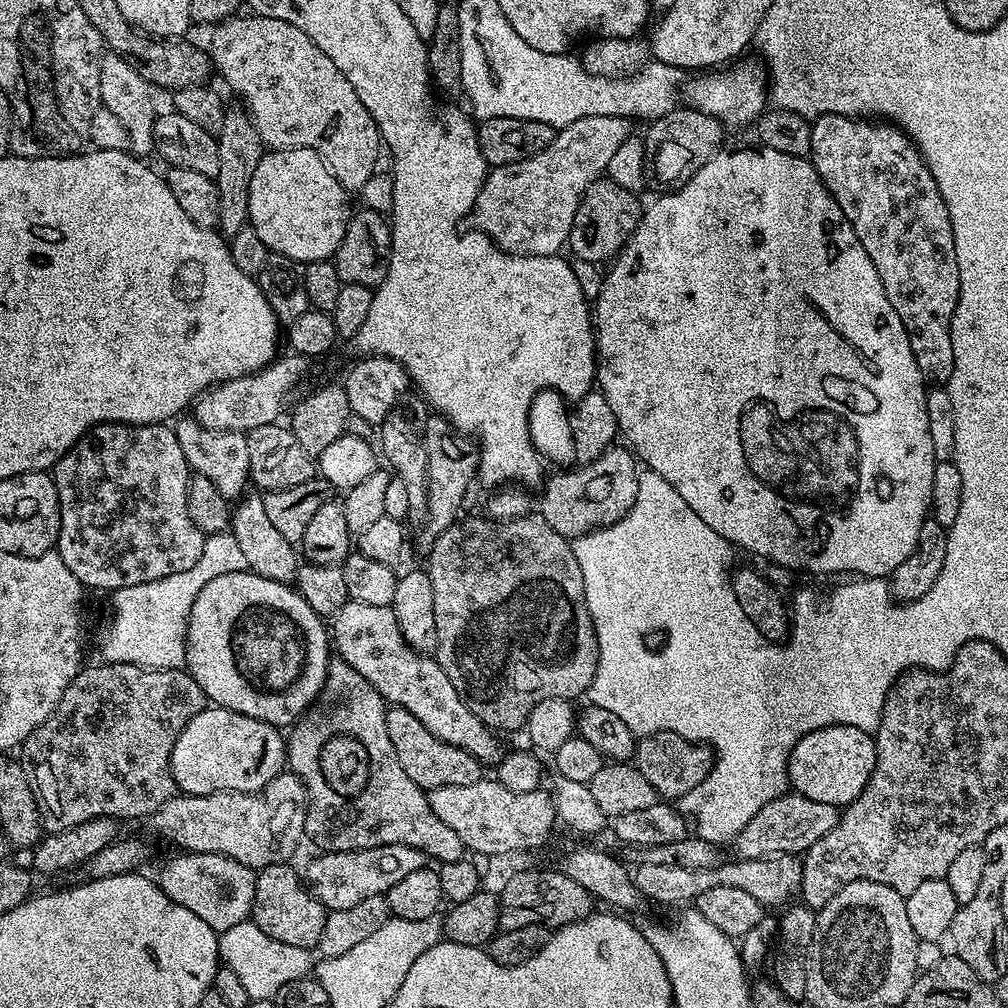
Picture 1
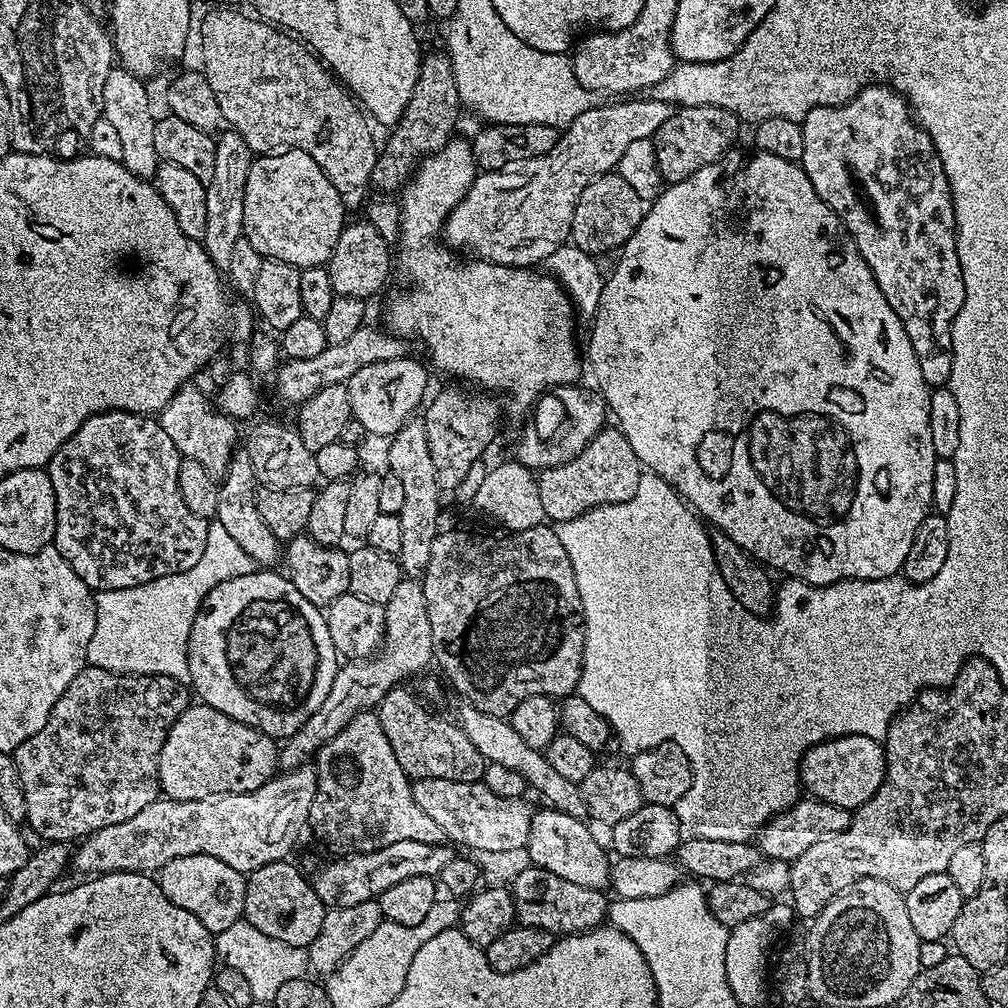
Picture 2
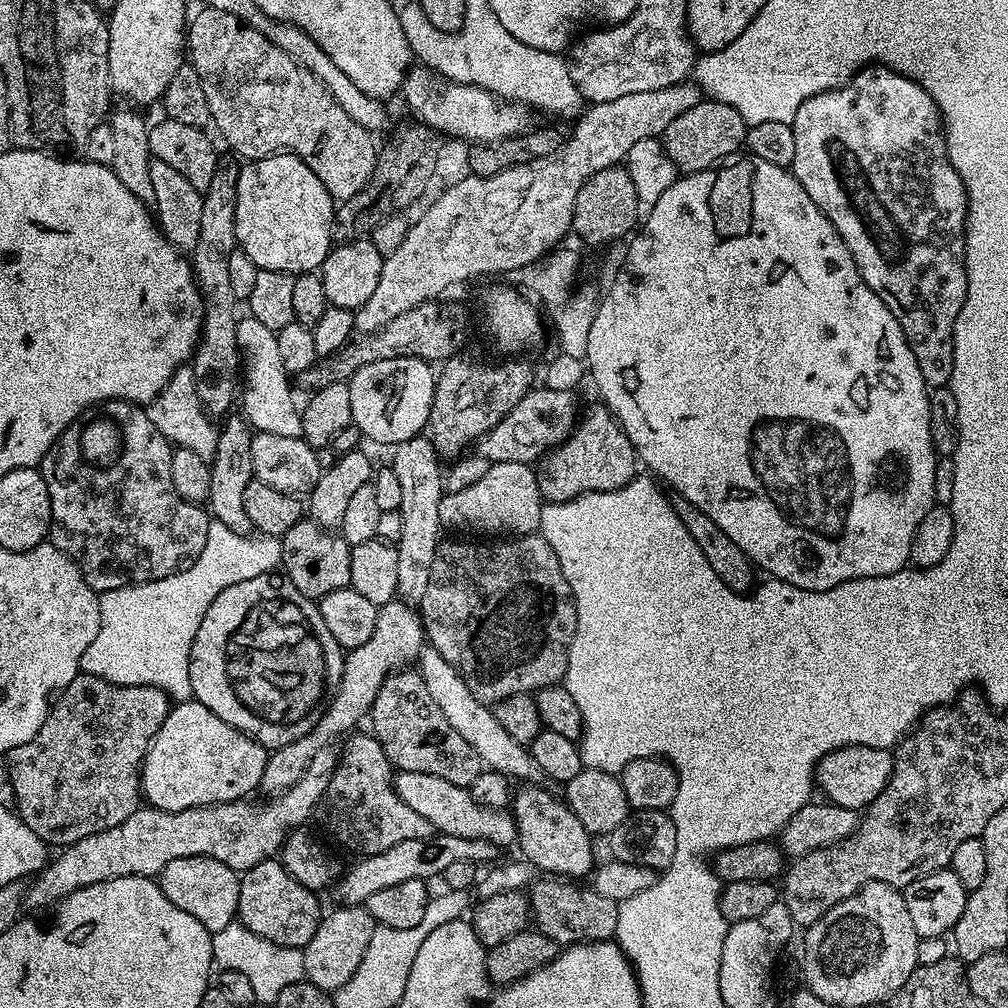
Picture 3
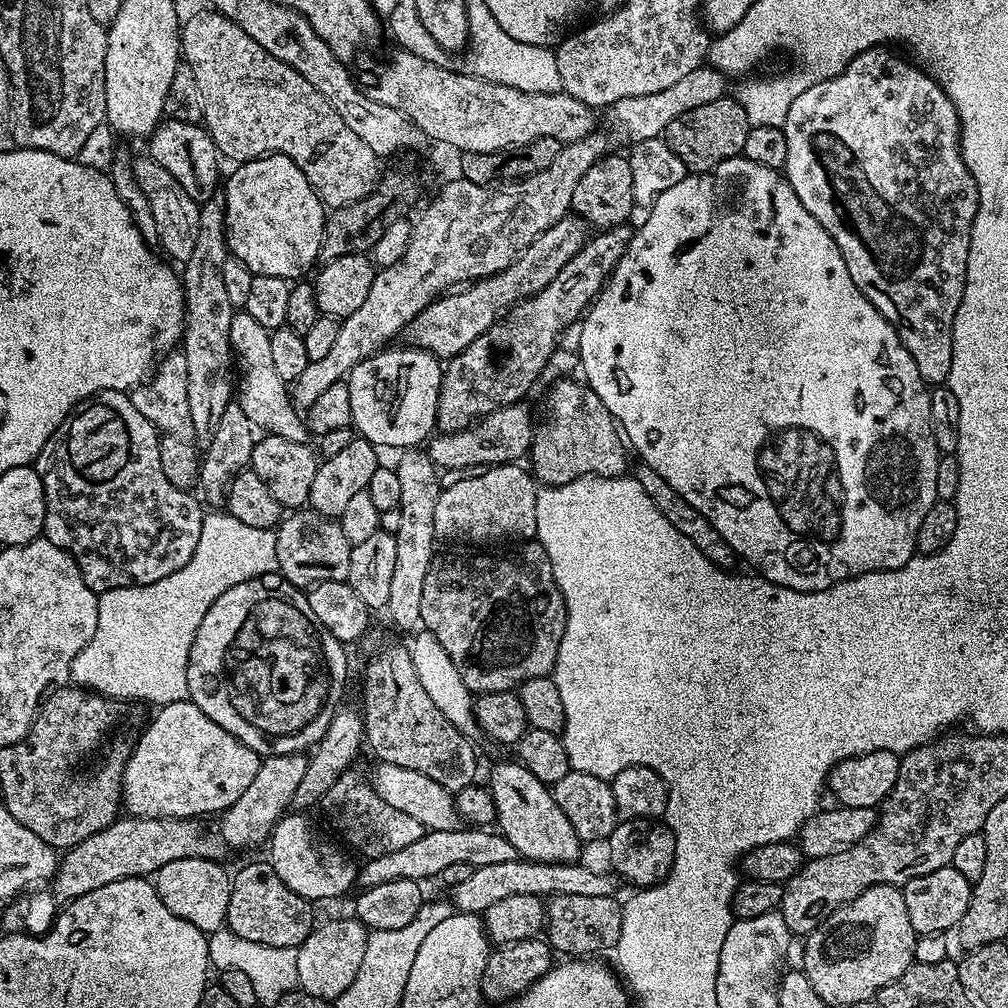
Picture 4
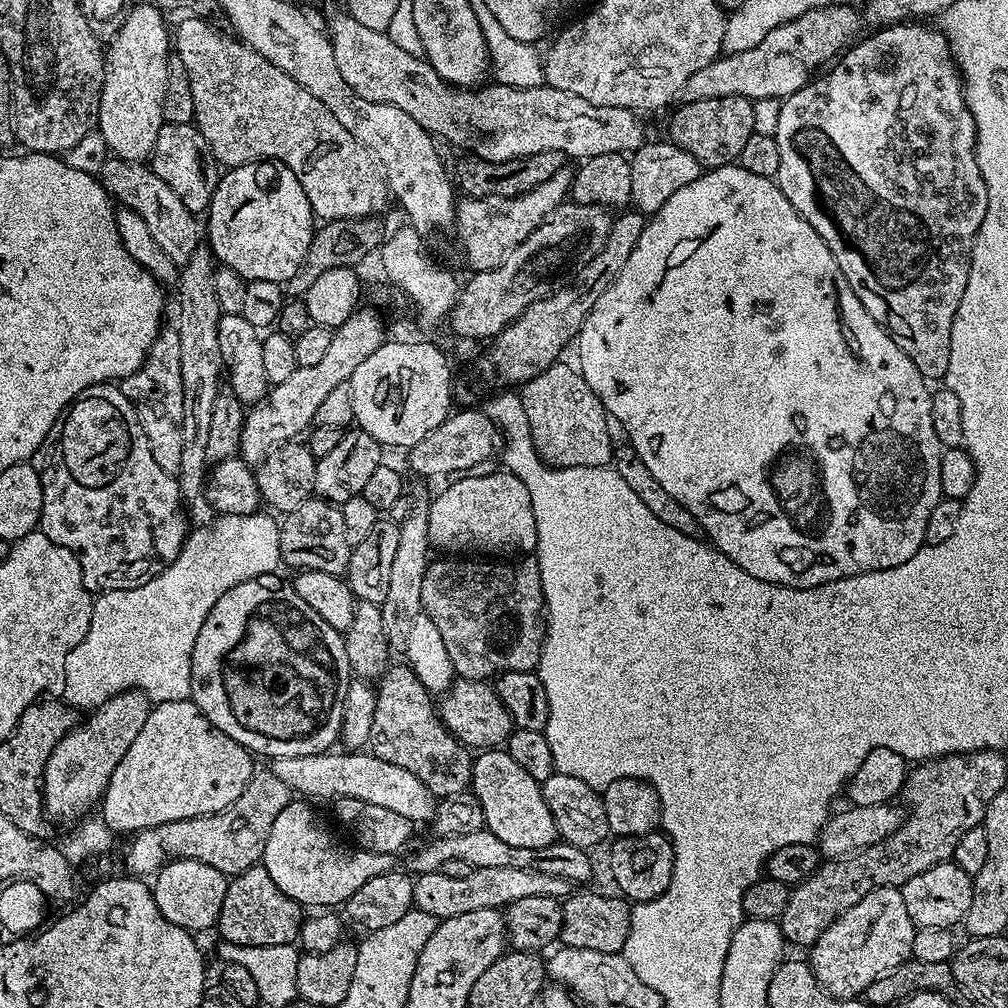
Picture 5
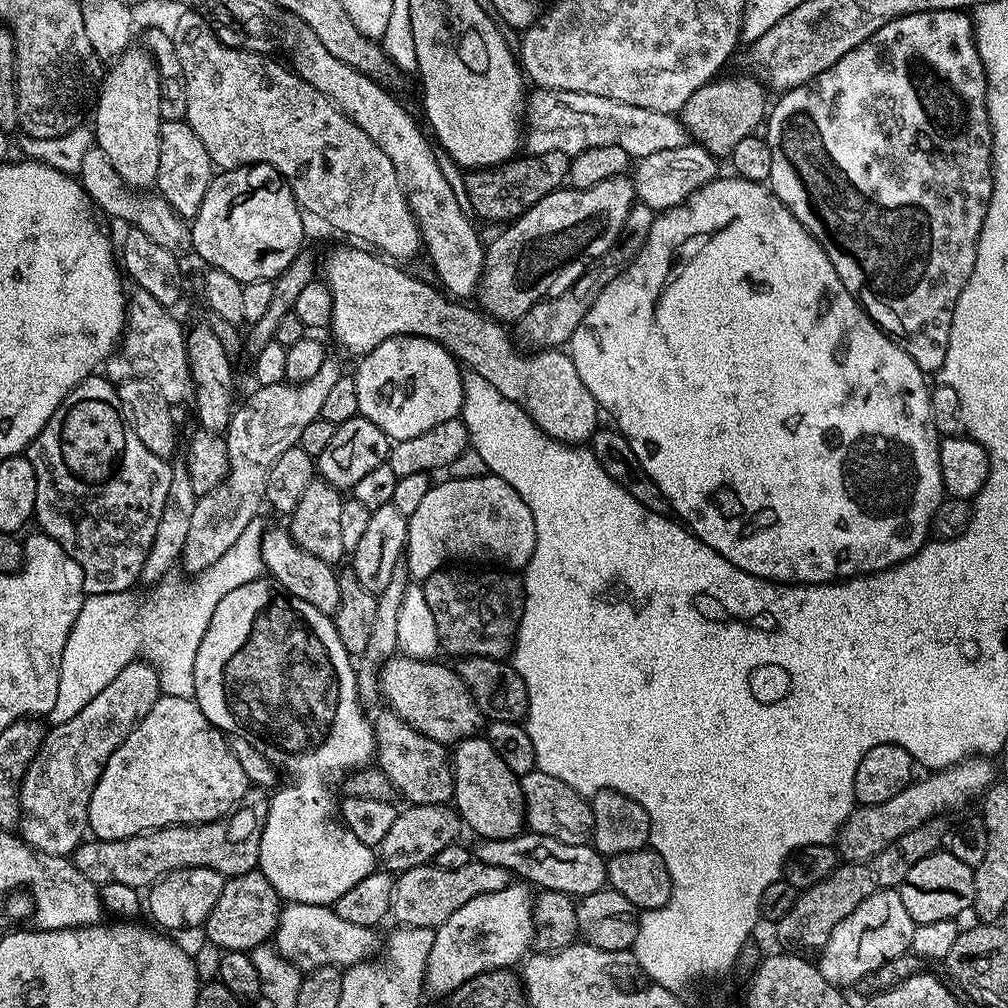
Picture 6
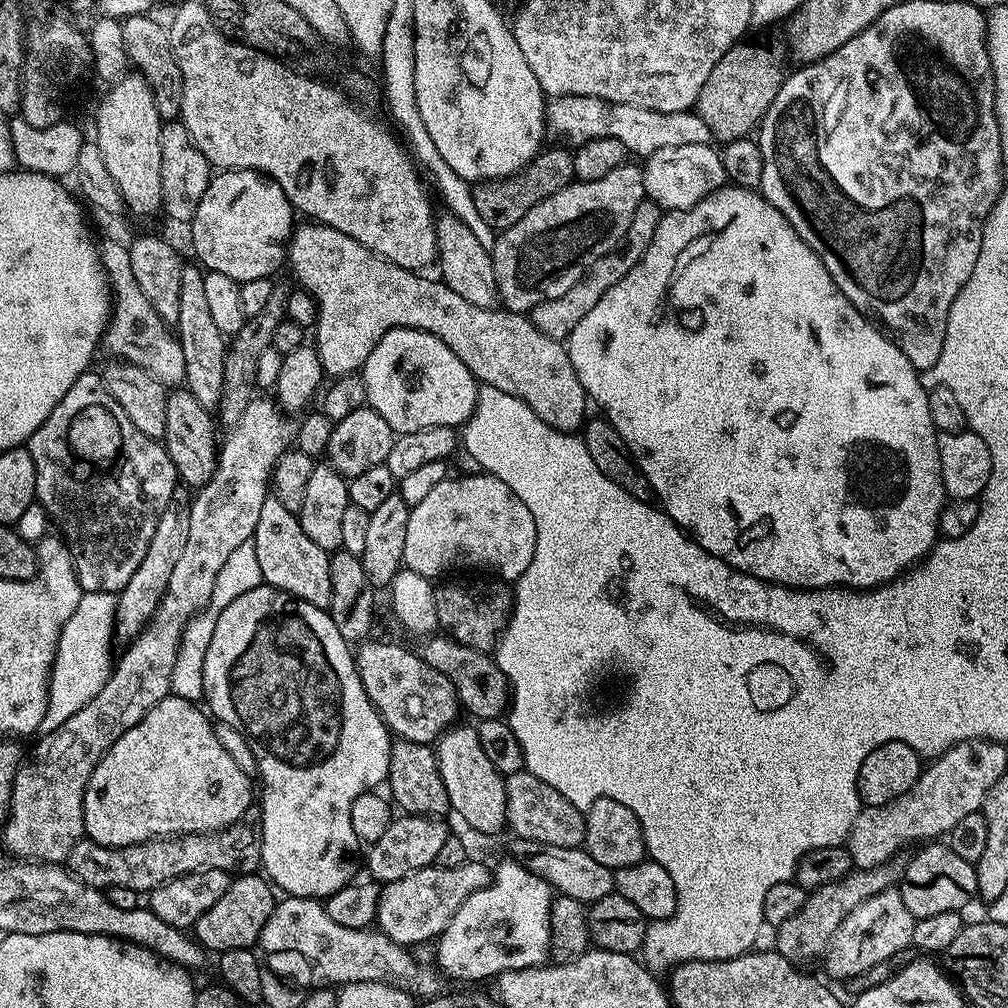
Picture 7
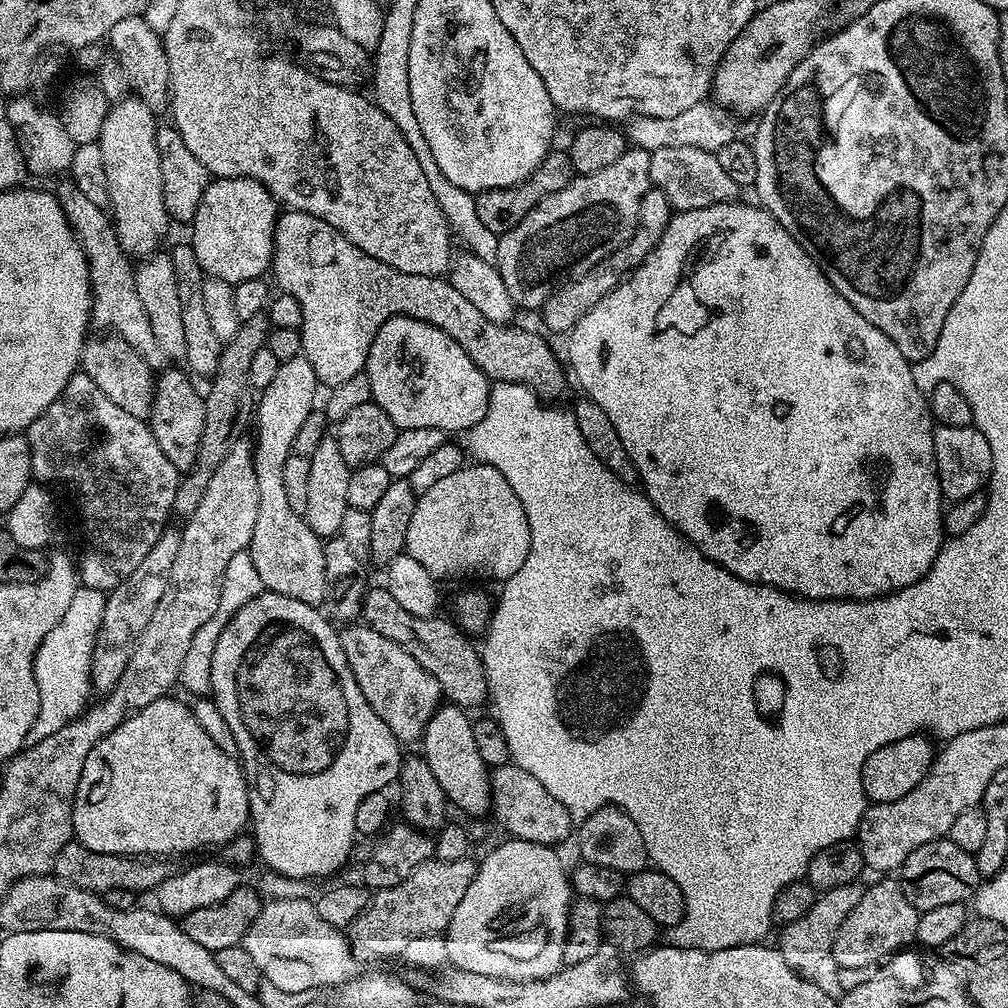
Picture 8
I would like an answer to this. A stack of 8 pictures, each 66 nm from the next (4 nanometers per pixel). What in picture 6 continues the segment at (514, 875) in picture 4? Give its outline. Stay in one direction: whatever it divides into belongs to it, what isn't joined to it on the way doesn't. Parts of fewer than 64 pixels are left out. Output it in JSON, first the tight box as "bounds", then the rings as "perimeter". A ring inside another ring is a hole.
{"bounds":[390,862,514,929],"perimeter":[[[470,862],[462,870],[442,870],[435,863],[423,864],[395,877],[390,916],[400,926],[437,929],[447,924],[450,914],[464,912],[471,899],[501,891],[511,885],[513,880],[514,876],[508,870],[479,862]]]}

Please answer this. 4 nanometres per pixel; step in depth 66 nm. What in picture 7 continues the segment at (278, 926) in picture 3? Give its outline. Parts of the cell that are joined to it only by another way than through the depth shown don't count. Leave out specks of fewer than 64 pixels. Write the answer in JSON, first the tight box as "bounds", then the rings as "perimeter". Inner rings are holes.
{"bounds":[194,875,277,954],"perimeter":[[[237,875],[229,883],[226,894],[222,894],[222,898],[218,898],[218,902],[214,902],[214,906],[210,906],[210,910],[206,910],[206,914],[202,914],[202,918],[198,918],[198,922],[194,926],[195,939],[207,951],[209,948],[213,954],[235,948],[252,948],[263,934],[263,927],[266,926],[277,903],[277,893],[263,875]]]}

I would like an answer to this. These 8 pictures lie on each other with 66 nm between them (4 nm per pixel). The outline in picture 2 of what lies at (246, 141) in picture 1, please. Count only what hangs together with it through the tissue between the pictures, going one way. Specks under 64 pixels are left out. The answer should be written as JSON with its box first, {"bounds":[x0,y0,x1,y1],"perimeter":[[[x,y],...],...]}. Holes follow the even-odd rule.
{"bounds":[202,128,254,268],"perimeter":[[[229,128],[223,132],[225,133],[221,137],[219,135],[216,140],[214,175],[210,178],[210,182],[205,184],[206,229],[202,238],[208,257],[219,268],[228,266],[236,241],[243,239],[244,223],[242,219],[246,181],[254,159],[254,154],[240,134]]]}

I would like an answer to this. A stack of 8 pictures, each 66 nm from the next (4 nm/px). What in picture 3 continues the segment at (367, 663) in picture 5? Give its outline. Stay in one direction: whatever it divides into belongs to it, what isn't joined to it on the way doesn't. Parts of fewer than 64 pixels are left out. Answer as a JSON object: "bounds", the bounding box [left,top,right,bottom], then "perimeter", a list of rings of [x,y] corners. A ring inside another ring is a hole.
{"bounds":[371,671,482,789],"perimeter":[[[419,671],[394,672],[386,678],[382,690],[378,690],[378,698],[374,698],[371,720],[371,735],[376,737],[382,750],[386,750],[393,769],[432,774],[467,789],[480,776],[482,765],[478,754],[474,754],[474,746],[446,722],[442,710],[438,710],[434,698],[430,698],[430,690],[426,690]]]}

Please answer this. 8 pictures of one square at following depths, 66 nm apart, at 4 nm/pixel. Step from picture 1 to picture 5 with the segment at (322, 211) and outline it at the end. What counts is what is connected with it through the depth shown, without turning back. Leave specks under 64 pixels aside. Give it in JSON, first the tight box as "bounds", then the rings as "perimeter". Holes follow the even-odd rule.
{"bounds":[206,160,314,286],"perimeter":[[[276,160],[229,167],[216,183],[206,219],[207,245],[223,267],[234,270],[246,281],[261,280],[281,286],[298,274],[314,231],[310,198],[306,198],[302,182],[298,182],[294,170]]]}

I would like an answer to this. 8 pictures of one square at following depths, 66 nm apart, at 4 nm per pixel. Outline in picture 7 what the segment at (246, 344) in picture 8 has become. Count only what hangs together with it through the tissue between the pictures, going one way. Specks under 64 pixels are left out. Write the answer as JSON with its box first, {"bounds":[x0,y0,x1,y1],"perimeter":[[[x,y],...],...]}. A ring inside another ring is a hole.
{"bounds":[218,283,289,426],"perimeter":[[[277,283],[270,294],[270,302],[266,302],[266,307],[258,315],[247,317],[242,330],[238,330],[227,345],[224,353],[224,394],[218,409],[220,420],[225,426],[236,424],[242,410],[246,410],[248,403],[254,399],[258,358],[272,347],[274,329],[278,327],[278,322],[286,318],[289,291],[289,285]]]}

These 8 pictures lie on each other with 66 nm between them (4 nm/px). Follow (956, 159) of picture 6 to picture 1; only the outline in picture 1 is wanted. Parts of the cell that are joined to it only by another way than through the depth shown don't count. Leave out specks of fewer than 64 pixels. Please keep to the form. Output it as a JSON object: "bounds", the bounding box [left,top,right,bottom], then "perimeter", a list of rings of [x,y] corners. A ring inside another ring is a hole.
{"bounds":[810,116,960,386],"perimeter":[[[818,116],[811,121],[810,159],[818,170],[826,190],[842,206],[842,214],[850,222],[854,234],[858,234],[858,242],[862,242],[862,250],[870,254],[870,262],[874,262],[874,270],[878,270],[878,278],[882,278],[882,286],[886,290],[886,298],[890,298],[890,306],[898,310],[898,318],[902,318],[902,326],[910,338],[910,350],[914,354],[914,362],[918,362],[918,370],[922,378],[932,386],[944,386],[954,374],[954,342],[952,341],[952,315],[958,306],[960,283],[958,282],[958,258],[954,254],[954,230],[950,222],[950,214],[946,210],[946,202],[938,190],[938,182],[934,182],[934,174],[924,165],[924,157],[915,142],[904,133],[904,129],[888,122],[873,122],[868,118],[854,116]]]}

